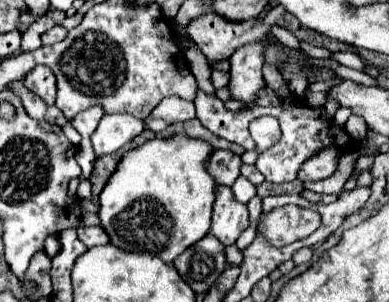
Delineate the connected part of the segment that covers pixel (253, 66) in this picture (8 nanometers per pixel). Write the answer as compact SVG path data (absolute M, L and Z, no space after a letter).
M252 42L242 46L230 58L230 94L236 100L246 104L254 102L260 88L264 88L262 66L264 66L264 46L260 42Z

